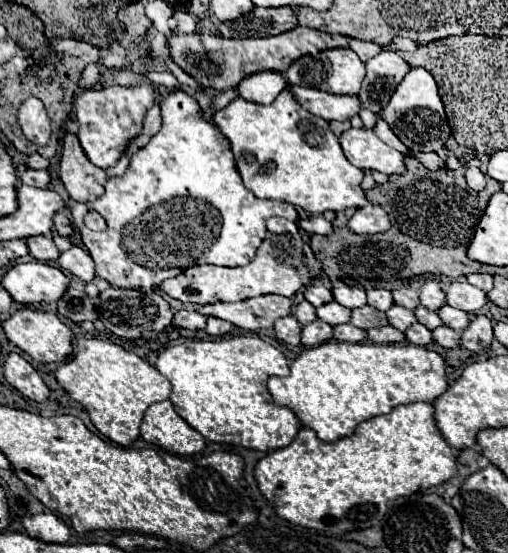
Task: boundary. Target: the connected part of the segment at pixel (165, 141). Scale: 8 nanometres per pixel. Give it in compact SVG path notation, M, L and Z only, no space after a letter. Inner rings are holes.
M175 90L161 104L161 118L161 130L145 148L131 156L127 172L119 178L109 178L105 184L105 194L93 204L75 204L71 208L73 224L95 262L95 274L115 288L151 290L153 286L161 286L163 280L173 278L181 270L195 264L245 266L255 258L261 242L265 240L265 222L269 216L283 216L299 222L295 206L287 202L257 200L253 192L243 186L229 140L225 140L215 124L201 118L201 108L191 94L185 90ZM91 208L107 220L105 232L91 232L83 224L83 216Z

